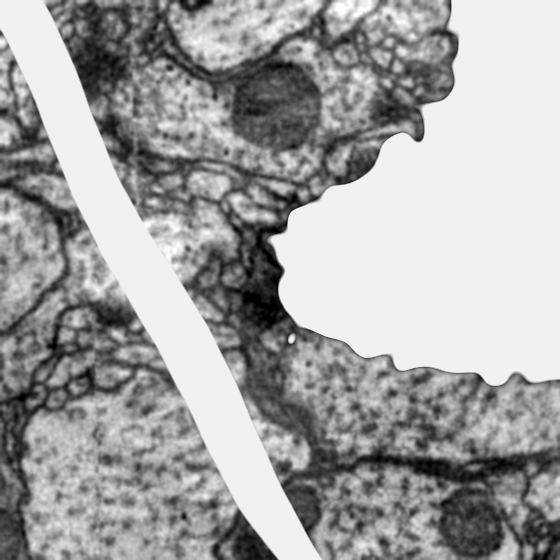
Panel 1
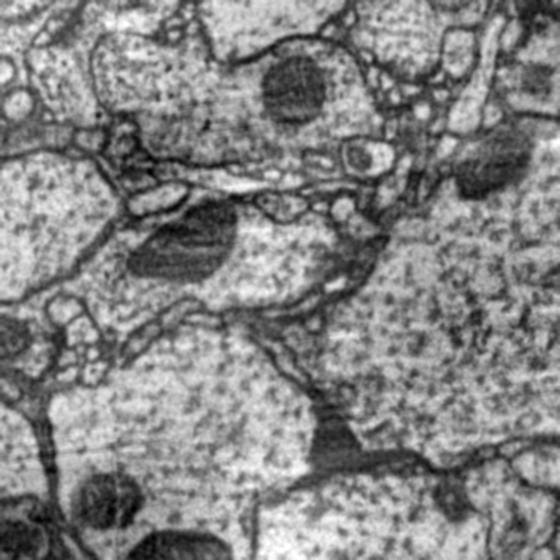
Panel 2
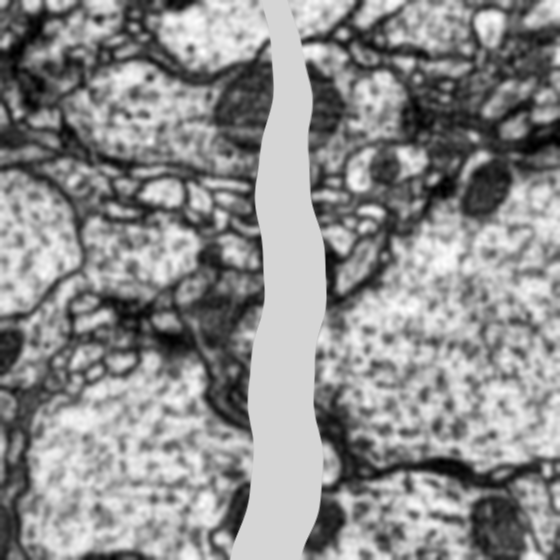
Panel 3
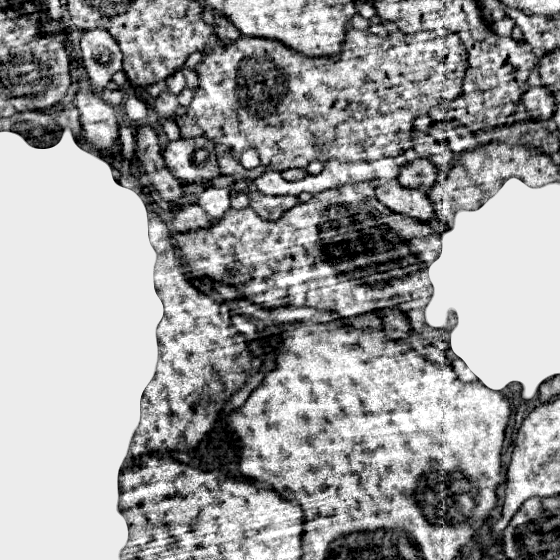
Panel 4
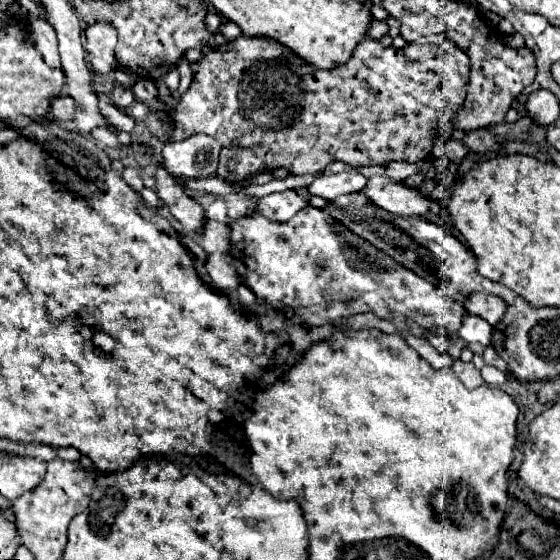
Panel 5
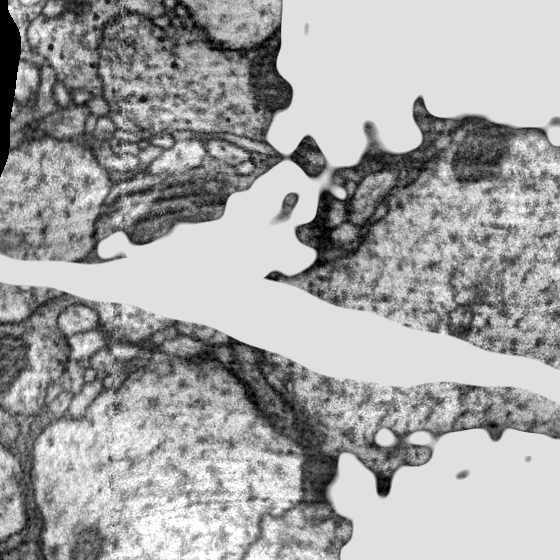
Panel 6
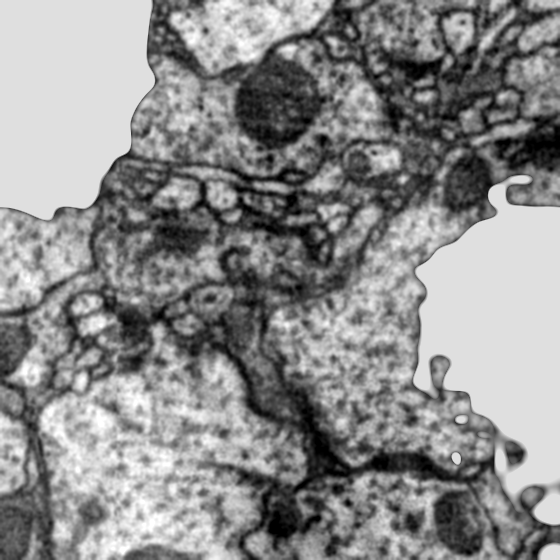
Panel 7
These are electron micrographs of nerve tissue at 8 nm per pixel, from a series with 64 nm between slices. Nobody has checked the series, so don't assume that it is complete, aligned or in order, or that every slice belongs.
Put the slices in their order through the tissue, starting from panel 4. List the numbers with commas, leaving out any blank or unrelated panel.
4, 2, 5, 6, 7, 3, 1

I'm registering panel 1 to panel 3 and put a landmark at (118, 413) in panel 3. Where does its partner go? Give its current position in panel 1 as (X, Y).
(111, 426)

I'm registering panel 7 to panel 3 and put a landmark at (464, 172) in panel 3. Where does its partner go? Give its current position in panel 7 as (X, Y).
(438, 170)

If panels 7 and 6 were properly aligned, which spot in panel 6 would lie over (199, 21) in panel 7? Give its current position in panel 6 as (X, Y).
(203, 0)

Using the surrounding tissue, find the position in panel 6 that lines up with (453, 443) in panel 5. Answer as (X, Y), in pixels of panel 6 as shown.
(99, 477)

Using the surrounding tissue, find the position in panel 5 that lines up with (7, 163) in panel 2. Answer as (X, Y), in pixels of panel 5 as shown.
(552, 163)

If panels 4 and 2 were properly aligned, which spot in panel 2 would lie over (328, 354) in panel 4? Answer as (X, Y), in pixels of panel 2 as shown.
(231, 354)

